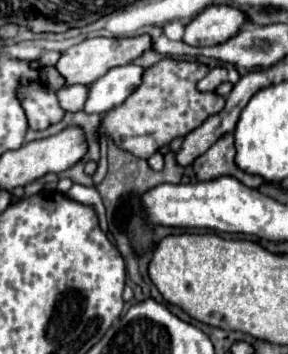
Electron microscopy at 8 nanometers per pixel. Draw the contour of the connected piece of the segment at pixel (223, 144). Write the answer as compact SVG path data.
M226 133L222 135L204 155L200 155L193 162L193 169L197 179L216 179L216 175L236 175L244 185L248 187L260 187L266 181L258 175L250 175L236 167L234 163L234 135Z

